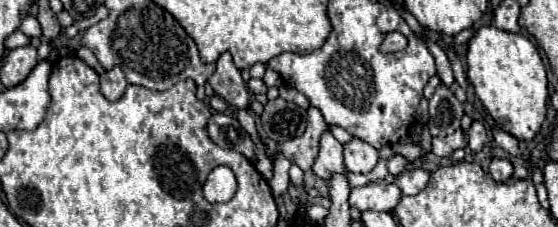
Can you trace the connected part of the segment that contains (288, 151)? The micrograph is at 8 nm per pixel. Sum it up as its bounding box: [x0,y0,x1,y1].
[280,108,328,170]

